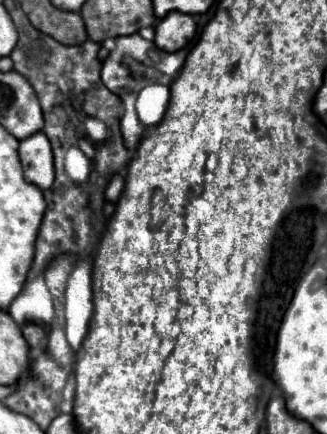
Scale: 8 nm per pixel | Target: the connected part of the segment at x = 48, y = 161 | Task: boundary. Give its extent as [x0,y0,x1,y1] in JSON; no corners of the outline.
[20,132,54,190]

